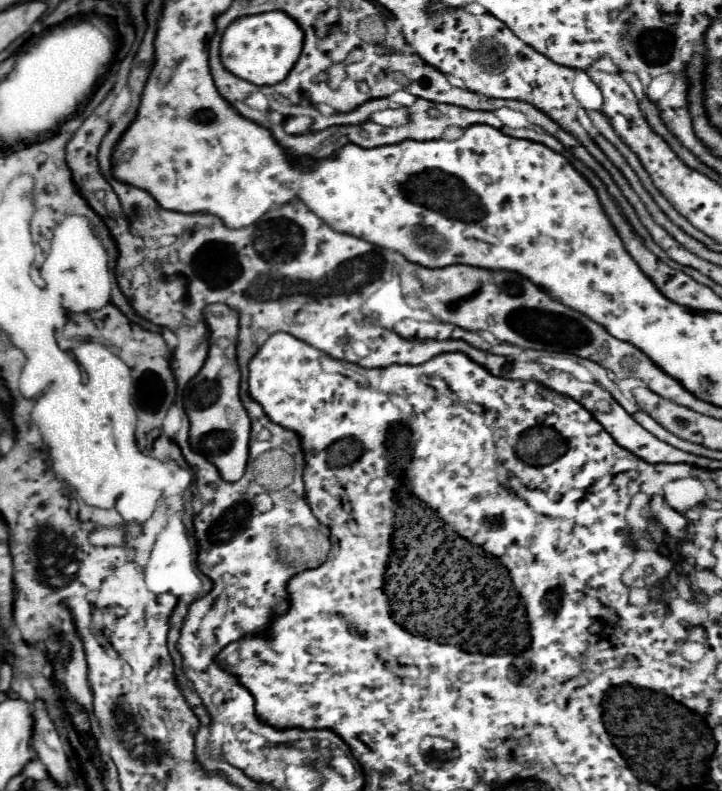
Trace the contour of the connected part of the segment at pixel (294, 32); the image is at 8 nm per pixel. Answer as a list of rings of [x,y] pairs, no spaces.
[[[283,11],[259,13],[235,19],[221,37],[221,63],[227,71],[253,85],[275,85],[287,77],[295,65],[303,43],[303,31]]]

